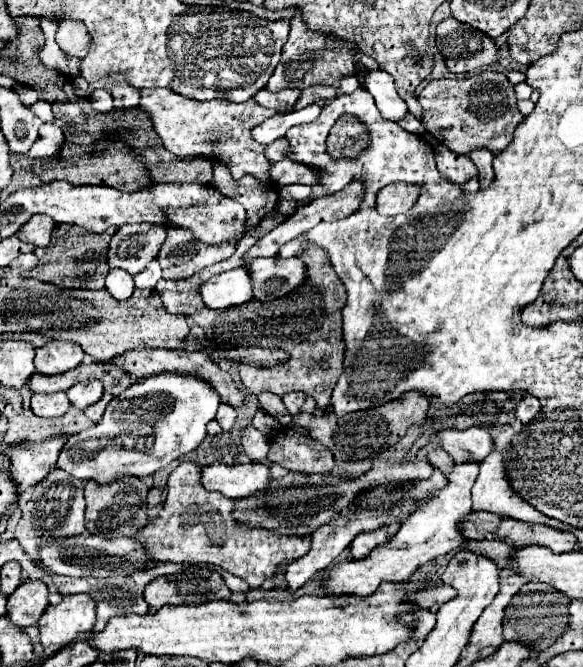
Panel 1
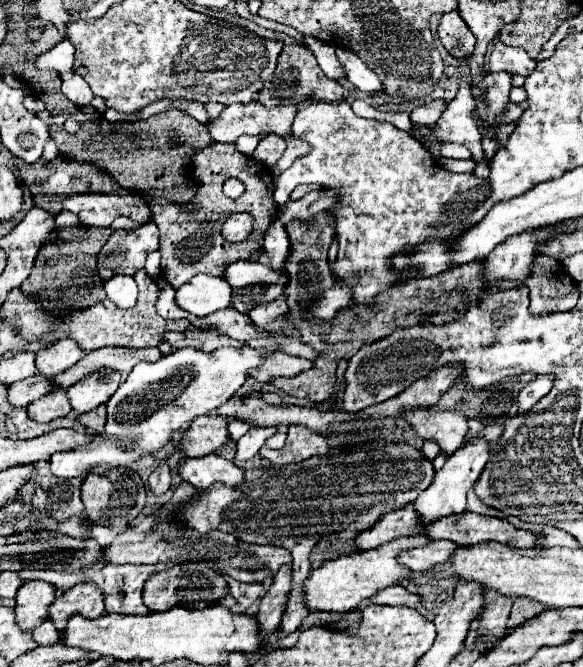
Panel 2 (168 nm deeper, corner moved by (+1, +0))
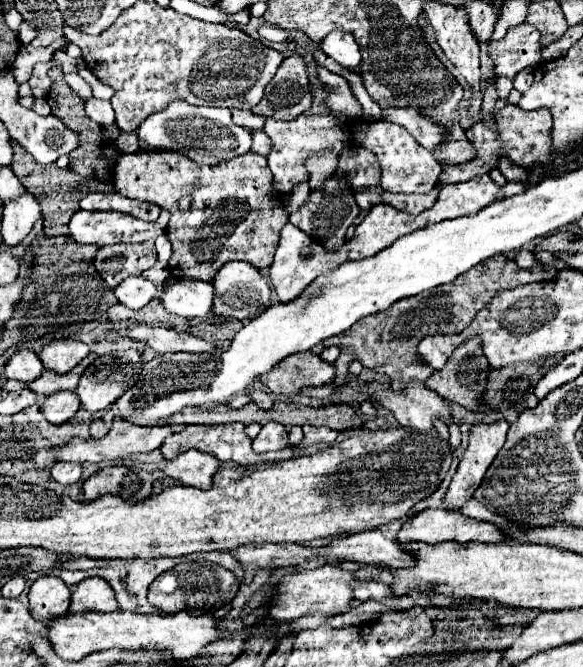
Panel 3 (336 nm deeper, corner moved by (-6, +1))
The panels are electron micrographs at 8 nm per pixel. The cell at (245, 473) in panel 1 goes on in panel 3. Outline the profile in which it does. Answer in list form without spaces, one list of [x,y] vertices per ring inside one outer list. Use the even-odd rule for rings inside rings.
[[[185,451],[171,461],[161,465],[161,471],[189,487],[211,489],[213,475],[219,471],[219,461],[213,455],[203,455],[199,451]]]

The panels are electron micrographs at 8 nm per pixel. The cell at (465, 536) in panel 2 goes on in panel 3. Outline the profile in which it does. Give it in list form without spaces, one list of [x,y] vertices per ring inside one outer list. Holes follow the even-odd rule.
[[[427,509],[413,519],[409,519],[397,533],[399,541],[423,541],[423,543],[441,543],[441,541],[483,541],[499,543],[505,535],[491,523],[475,521],[463,517],[459,511],[447,509]]]

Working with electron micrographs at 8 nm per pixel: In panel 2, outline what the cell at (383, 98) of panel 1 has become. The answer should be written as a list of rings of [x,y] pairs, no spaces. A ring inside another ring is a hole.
[[[338,48],[336,54],[338,54],[338,58],[340,58],[342,64],[344,64],[346,78],[348,78],[358,90],[368,92],[368,94],[370,94],[370,92],[372,92],[372,94],[382,92],[384,86],[382,86],[378,74],[372,72],[354,52],[350,52],[350,50],[346,50],[346,48]]]

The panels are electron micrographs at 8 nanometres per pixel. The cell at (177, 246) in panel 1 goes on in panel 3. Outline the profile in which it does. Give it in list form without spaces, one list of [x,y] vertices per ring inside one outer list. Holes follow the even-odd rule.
[[[141,151],[133,155],[121,155],[121,159],[115,163],[115,191],[129,197],[129,199],[143,199],[159,205],[161,209],[167,209],[171,213],[169,227],[167,227],[167,237],[173,245],[173,255],[169,259],[171,265],[171,275],[175,279],[197,279],[197,281],[211,281],[215,277],[215,271],[227,263],[227,261],[249,261],[257,269],[269,267],[273,263],[273,255],[279,243],[279,231],[287,223],[287,211],[285,207],[279,207],[275,199],[271,199],[271,169],[267,167],[267,159],[255,151],[247,151],[227,163],[219,163],[215,167],[203,167],[199,163],[191,163],[185,155],[179,155],[177,151]],[[185,195],[193,195],[193,203],[187,211],[179,209],[179,199]],[[229,217],[247,217],[247,223],[235,223],[229,221]],[[275,219],[283,219],[279,223],[279,231],[267,231],[263,235],[263,223],[275,223]]]

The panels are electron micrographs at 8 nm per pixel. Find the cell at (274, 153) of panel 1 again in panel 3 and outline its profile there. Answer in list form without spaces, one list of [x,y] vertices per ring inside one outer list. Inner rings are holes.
[[[253,129],[251,135],[253,135],[253,145],[251,145],[251,149],[253,149],[255,153],[267,157],[267,155],[269,155],[269,149],[271,149],[271,141],[267,139],[267,133],[265,133],[263,129]]]

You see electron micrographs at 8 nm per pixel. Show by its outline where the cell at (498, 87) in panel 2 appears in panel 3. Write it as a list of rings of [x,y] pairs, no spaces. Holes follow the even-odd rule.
[[[521,23],[511,27],[501,41],[491,41],[487,51],[493,59],[497,75],[513,79],[521,69],[541,61],[539,31],[529,23]]]

